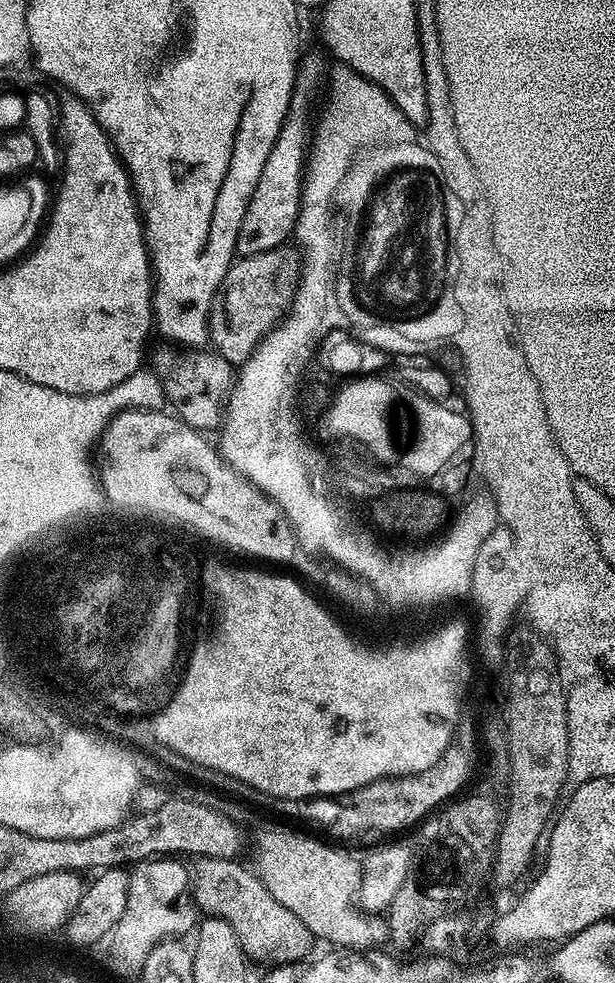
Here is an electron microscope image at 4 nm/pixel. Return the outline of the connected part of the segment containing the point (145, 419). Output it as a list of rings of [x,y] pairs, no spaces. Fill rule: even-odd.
[[[133,410],[120,412],[108,423],[103,436],[98,441],[98,452],[104,457],[98,460],[98,480],[103,484],[106,494],[115,500],[128,501],[129,504],[147,504],[152,508],[166,507],[181,512],[186,508],[186,486],[204,486],[198,474],[208,476],[226,476],[232,478],[235,470],[229,467],[223,457],[207,440],[203,431],[191,428],[186,421],[164,410],[145,412]]]

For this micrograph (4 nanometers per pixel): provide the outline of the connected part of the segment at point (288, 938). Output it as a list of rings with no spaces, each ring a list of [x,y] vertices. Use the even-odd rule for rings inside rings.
[[[209,856],[199,857],[190,868],[190,896],[197,909],[205,917],[213,920],[225,920],[234,930],[249,961],[257,960],[264,966],[294,964],[305,959],[304,956],[314,945],[312,931],[294,914],[286,910],[278,898],[274,898],[262,886],[255,871],[236,864],[235,859],[219,860]]]

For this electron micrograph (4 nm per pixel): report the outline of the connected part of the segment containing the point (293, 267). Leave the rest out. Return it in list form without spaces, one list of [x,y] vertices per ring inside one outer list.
[[[290,246],[266,250],[253,256],[242,256],[233,262],[224,273],[224,281],[220,283],[220,289],[212,299],[212,308],[208,314],[208,339],[216,355],[226,358],[234,366],[244,364],[260,341],[284,318],[300,285],[300,276],[301,257]]]

